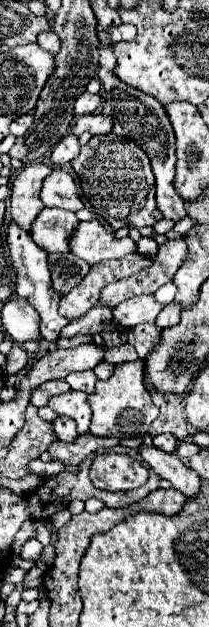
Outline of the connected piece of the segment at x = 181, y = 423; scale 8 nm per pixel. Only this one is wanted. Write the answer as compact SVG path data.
M147 386L155 406L161 410L161 416L151 424L149 436L157 434L173 434L177 440L185 440L191 436L191 426L185 418L185 408L181 406L181 398L173 392L159 392L159 388Z

